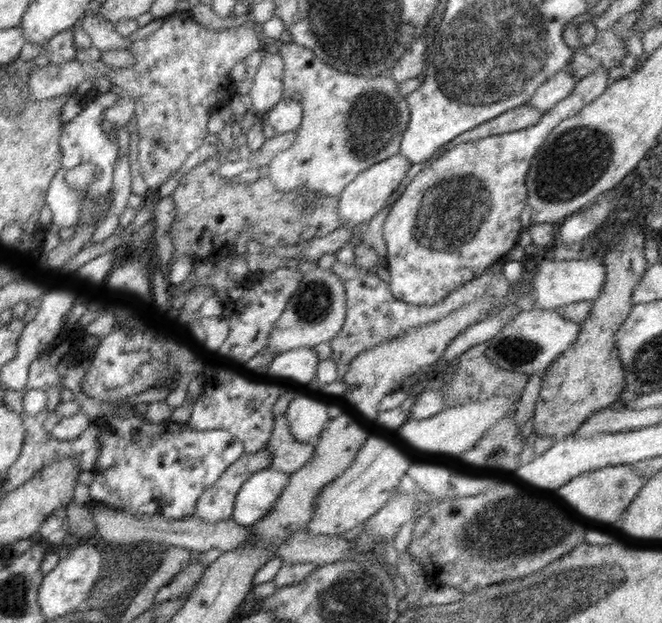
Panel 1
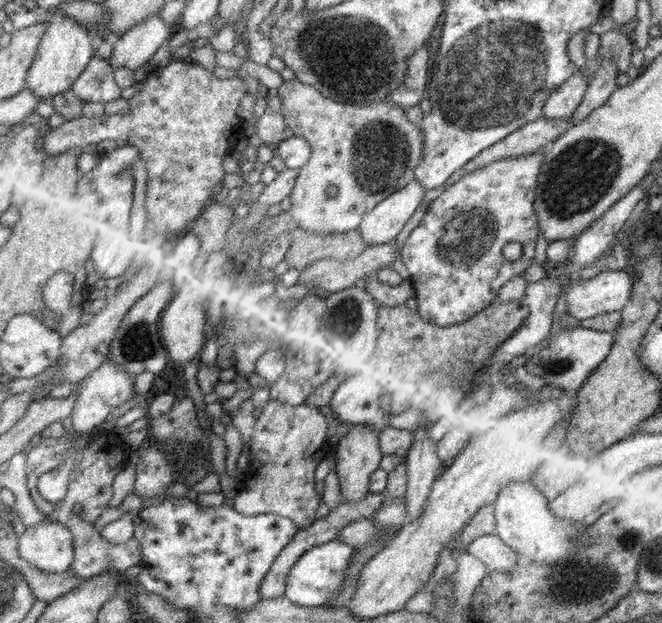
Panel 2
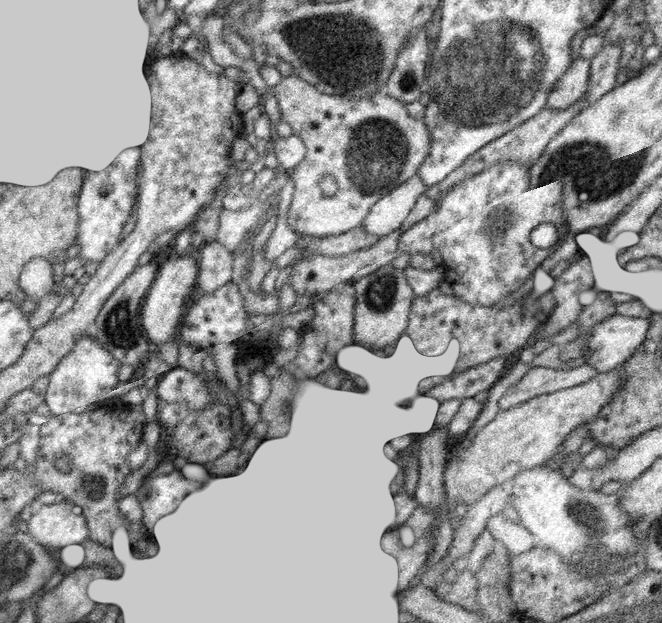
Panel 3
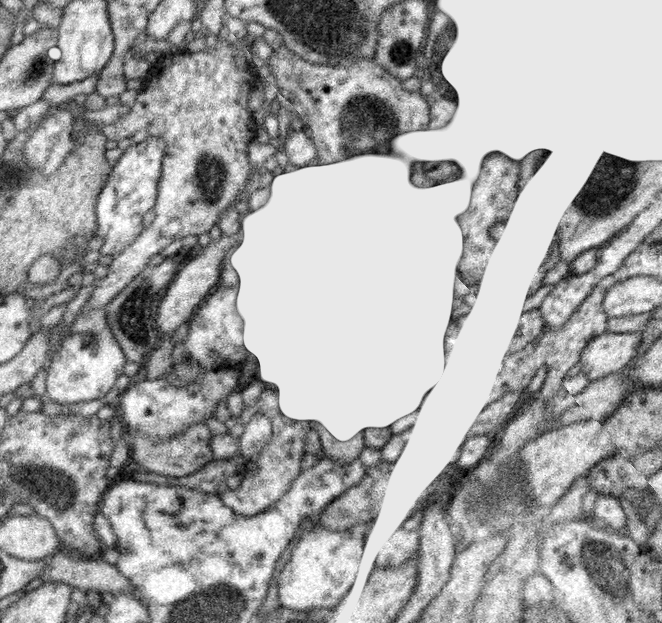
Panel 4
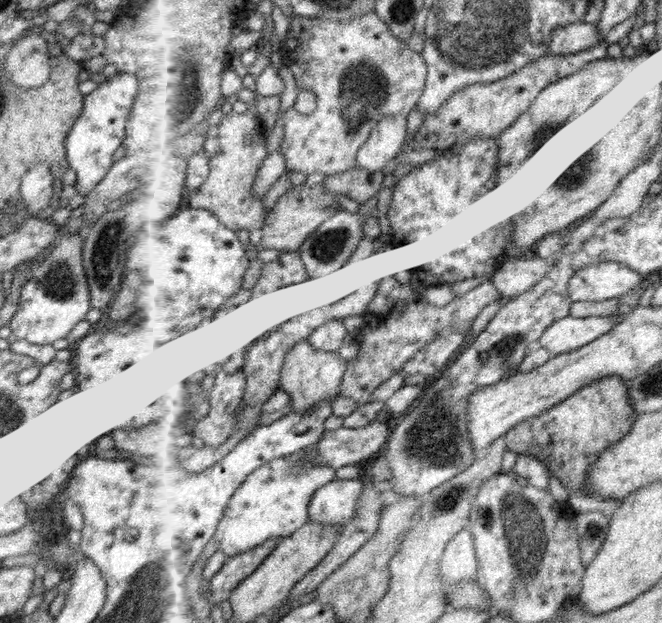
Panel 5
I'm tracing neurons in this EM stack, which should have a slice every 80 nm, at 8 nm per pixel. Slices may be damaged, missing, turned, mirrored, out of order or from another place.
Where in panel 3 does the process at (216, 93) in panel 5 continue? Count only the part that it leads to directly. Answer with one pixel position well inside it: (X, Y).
(185, 119)

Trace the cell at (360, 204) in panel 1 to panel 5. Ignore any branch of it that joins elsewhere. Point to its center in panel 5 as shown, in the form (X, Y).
(388, 138)

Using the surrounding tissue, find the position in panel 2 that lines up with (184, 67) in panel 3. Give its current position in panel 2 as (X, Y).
(187, 69)

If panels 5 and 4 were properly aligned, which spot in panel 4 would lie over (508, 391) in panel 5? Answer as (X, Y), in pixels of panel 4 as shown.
(575, 436)

